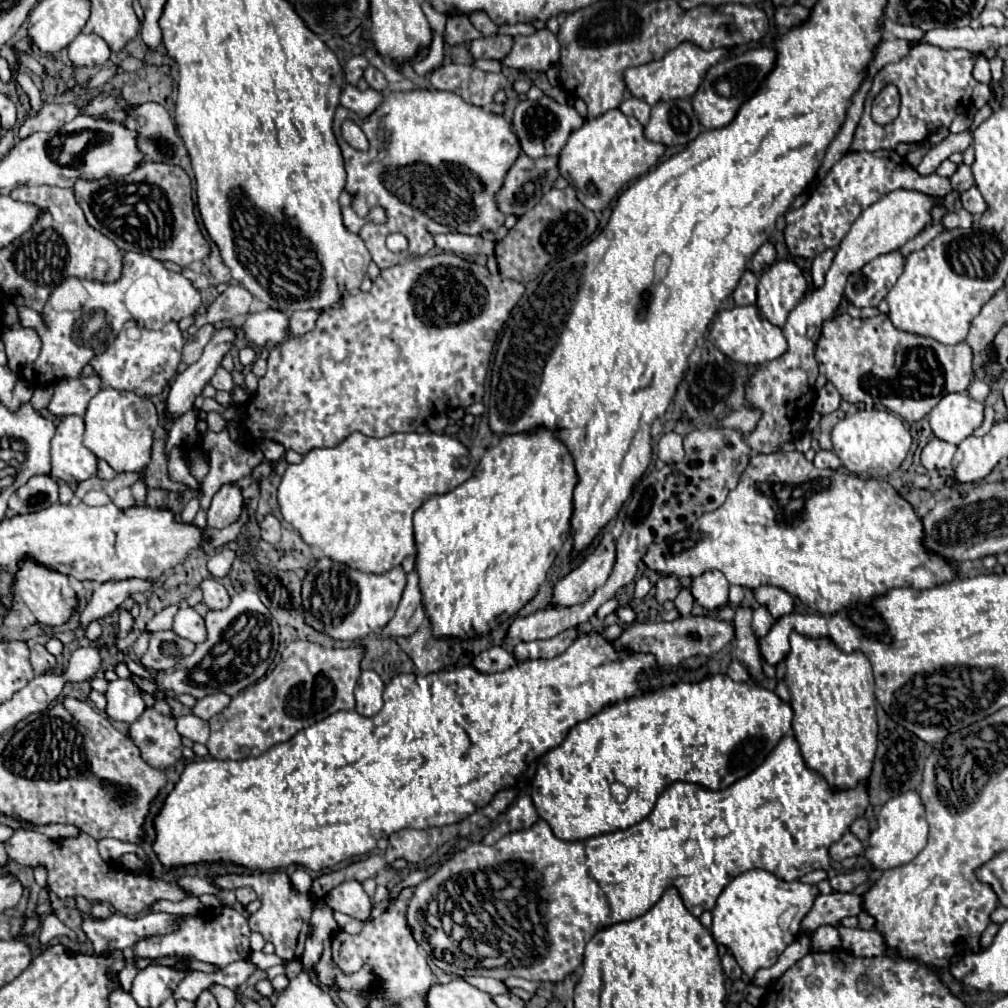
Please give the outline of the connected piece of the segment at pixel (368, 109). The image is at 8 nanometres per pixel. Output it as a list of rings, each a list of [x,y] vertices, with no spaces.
[[[346,84],[346,88],[342,90],[342,96],[340,96],[340,104],[352,112],[356,112],[360,118],[366,118],[370,116],[382,102],[382,94],[368,88],[364,92],[360,92],[356,86],[350,86]]]

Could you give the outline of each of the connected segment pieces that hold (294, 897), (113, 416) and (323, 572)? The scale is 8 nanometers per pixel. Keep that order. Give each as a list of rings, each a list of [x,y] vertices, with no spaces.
[[[262,872],[262,874],[252,874],[252,876],[238,876],[238,874],[220,876],[214,880],[214,884],[226,890],[236,890],[236,886],[252,886],[258,894],[261,906],[248,919],[251,931],[262,934],[266,942],[272,942],[276,948],[274,954],[284,960],[294,960],[302,956],[304,940],[308,934],[308,922],[312,914],[312,900],[308,894],[296,892],[290,884],[290,878],[284,872]]]
[[[102,388],[90,400],[84,420],[86,420],[84,446],[88,450],[92,450],[98,458],[106,460],[116,472],[144,474],[144,469],[150,462],[154,428],[158,426],[158,412],[150,398],[136,396],[134,392]]]
[[[320,558],[302,580],[304,622],[332,640],[362,640],[376,628],[382,628],[394,616],[406,586],[406,572],[396,566],[384,574],[366,574],[330,558]]]

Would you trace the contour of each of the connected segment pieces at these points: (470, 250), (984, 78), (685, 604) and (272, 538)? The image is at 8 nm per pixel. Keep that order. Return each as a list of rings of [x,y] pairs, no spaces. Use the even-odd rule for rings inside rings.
[[[440,234],[434,236],[434,244],[440,250],[454,252],[454,254],[494,254],[494,242],[482,238],[482,236],[470,236],[470,234]]]
[[[976,54],[976,66],[974,66],[974,78],[978,82],[984,82],[984,84],[990,84],[992,82],[992,74],[990,74],[990,64],[984,56]]]
[[[682,588],[680,594],[676,596],[674,604],[676,604],[676,610],[678,610],[682,616],[688,616],[688,614],[692,612],[692,604],[694,604],[694,596],[692,596],[692,592],[690,592],[688,588]]]
[[[268,514],[260,522],[260,536],[262,536],[262,540],[266,540],[270,544],[276,544],[280,540],[280,522],[278,522],[278,518]]]

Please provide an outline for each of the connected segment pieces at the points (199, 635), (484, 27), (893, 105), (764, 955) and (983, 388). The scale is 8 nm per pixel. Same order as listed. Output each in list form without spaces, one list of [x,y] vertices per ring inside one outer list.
[[[182,606],[174,618],[174,628],[172,628],[180,638],[186,638],[194,644],[200,644],[206,640],[206,626],[204,618],[190,606]]]
[[[484,12],[472,14],[472,16],[470,16],[470,22],[472,22],[472,26],[474,26],[476,30],[482,32],[482,36],[492,36],[492,34],[496,34],[496,30],[498,30],[498,26],[496,26]]]
[[[888,84],[886,88],[882,88],[882,92],[874,98],[872,104],[872,120],[876,124],[888,124],[898,116],[900,110],[900,94],[898,88],[894,84]]]
[[[748,870],[738,874],[720,894],[714,910],[712,910],[712,936],[718,944],[724,944],[736,958],[742,968],[742,976],[750,982],[760,968],[768,968],[776,964],[778,956],[784,948],[794,940],[794,934],[780,930],[778,918],[784,910],[796,904],[796,898],[814,898],[818,896],[818,888],[810,884],[802,884],[800,880],[784,882],[776,878],[768,870]]]
[[[974,380],[974,382],[970,384],[970,388],[968,388],[968,394],[970,394],[974,400],[984,402],[984,400],[988,398],[988,394],[990,394],[990,384],[988,384],[986,380]]]

